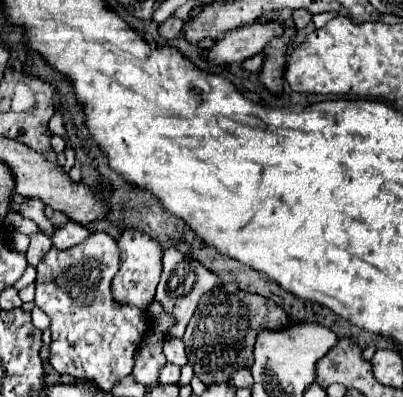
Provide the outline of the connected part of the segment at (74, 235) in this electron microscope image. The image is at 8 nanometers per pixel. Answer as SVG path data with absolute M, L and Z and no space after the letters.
M66 222L66 224L56 226L56 232L52 236L52 244L60 250L66 250L66 248L72 248L72 246L84 242L88 236L90 236L88 228L78 226L76 222Z

